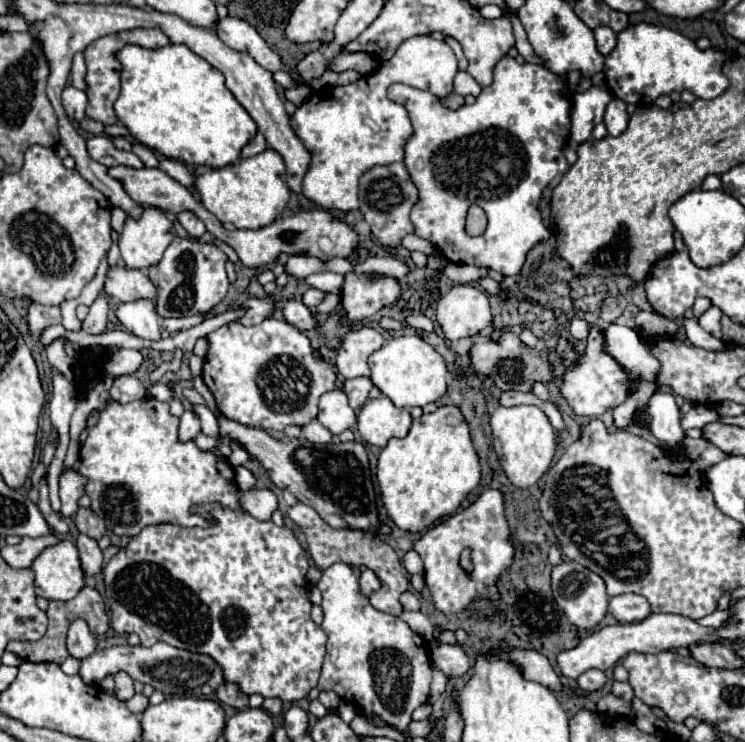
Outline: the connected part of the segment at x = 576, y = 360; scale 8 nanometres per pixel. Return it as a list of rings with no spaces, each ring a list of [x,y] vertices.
[[[591,326],[583,356],[575,352],[575,346],[567,338],[557,340],[557,354],[561,356],[565,364],[565,374],[563,374],[559,390],[577,416],[597,418],[605,410],[617,408],[629,398],[629,376],[623,372],[621,364],[605,350],[603,330],[599,326]]]

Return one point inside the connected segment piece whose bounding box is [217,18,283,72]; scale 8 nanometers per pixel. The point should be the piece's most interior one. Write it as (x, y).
(239, 35)

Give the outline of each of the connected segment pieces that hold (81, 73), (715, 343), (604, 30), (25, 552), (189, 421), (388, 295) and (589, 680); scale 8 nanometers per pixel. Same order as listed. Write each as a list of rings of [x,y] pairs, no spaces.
[[[83,52],[75,54],[73,58],[73,68],[71,68],[71,84],[79,90],[87,90],[87,82],[85,82],[85,74],[87,74],[87,68],[85,68],[85,58],[83,58]]]
[[[685,318],[685,320],[683,320],[683,326],[685,326],[685,332],[687,332],[687,338],[689,338],[695,346],[705,348],[705,350],[713,350],[713,352],[727,348],[727,344],[725,344],[723,340],[717,340],[717,338],[713,338],[711,334],[707,334],[707,332],[697,324],[695,318]]]
[[[599,26],[599,28],[595,30],[595,40],[597,40],[597,50],[599,50],[603,56],[607,56],[607,54],[615,48],[617,34],[615,34],[611,28],[607,28],[607,26]]]
[[[47,534],[39,538],[21,538],[21,542],[15,546],[3,546],[1,558],[11,568],[29,568],[31,562],[39,556],[39,550],[43,550],[43,546],[53,546],[55,542],[59,542],[55,534]]]
[[[191,408],[185,410],[183,416],[181,416],[181,424],[179,424],[179,438],[181,438],[183,442],[187,442],[187,440],[195,438],[199,432],[201,432],[199,416],[197,416]]]
[[[347,272],[343,290],[341,290],[341,304],[343,314],[349,324],[357,324],[383,306],[391,306],[397,302],[401,294],[399,282],[391,276],[383,274],[355,274]]]
[[[587,670],[577,678],[577,686],[581,690],[601,690],[605,686],[605,674],[601,670]]]

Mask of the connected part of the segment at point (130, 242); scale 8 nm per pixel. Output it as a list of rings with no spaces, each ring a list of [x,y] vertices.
[[[147,208],[139,222],[127,218],[119,238],[121,260],[125,268],[147,270],[157,266],[165,248],[171,244],[173,224],[157,208]]]

